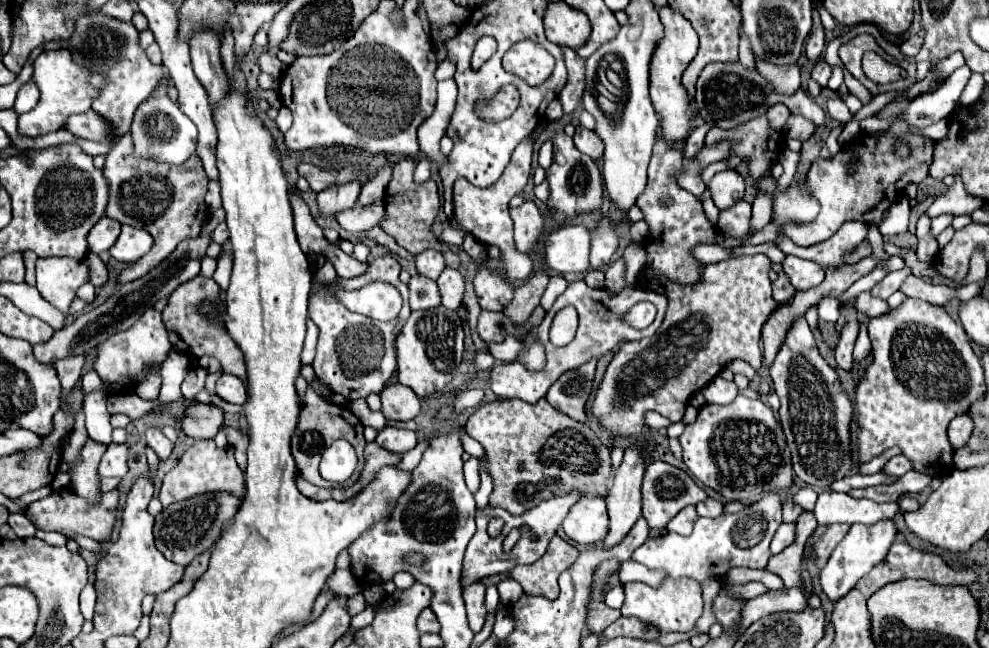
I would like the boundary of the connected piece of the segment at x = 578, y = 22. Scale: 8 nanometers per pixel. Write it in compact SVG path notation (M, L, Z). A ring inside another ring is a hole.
M564 2L548 4L544 26L546 38L550 42L556 42L558 46L568 46L572 50L584 46L590 36L588 16L584 16L574 8L568 8L568 4Z

